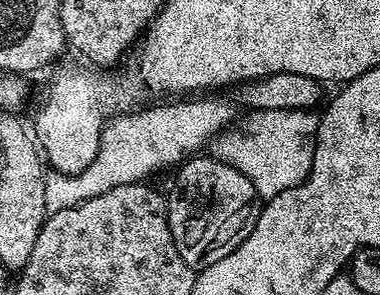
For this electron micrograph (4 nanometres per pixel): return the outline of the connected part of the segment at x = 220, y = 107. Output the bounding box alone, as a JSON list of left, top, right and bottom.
[44,95,318,214]

